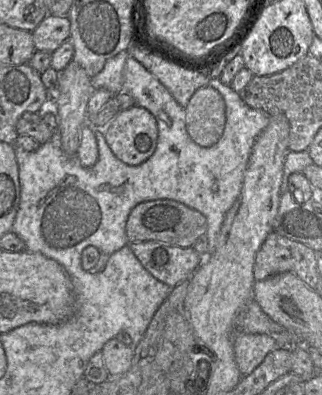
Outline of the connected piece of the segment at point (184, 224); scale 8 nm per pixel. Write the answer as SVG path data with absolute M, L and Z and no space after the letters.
M169 199L141 202L129 214L126 234L131 242L159 241L167 245L192 247L207 232L207 219L197 210Z

